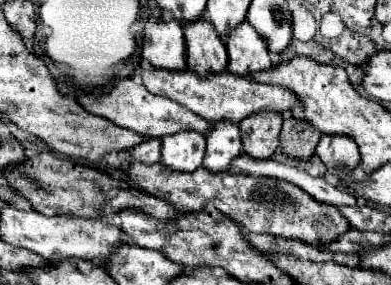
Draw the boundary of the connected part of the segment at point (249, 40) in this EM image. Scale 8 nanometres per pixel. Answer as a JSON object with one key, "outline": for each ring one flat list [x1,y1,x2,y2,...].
{"outline":[[244,23,244,27,236,27,236,31,230,33,230,39,226,41,228,49,228,71,238,77,250,77,258,71,268,71,272,67,266,43,262,43,262,37,250,27,250,23]]}

